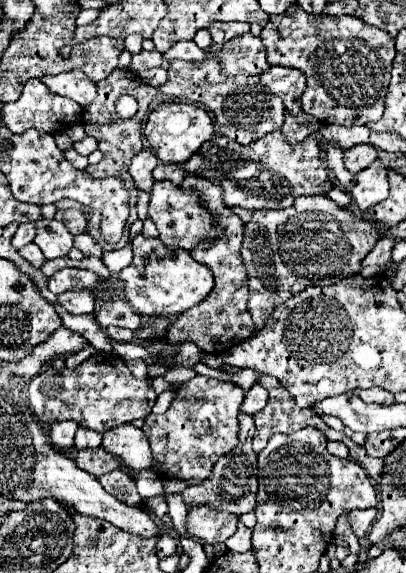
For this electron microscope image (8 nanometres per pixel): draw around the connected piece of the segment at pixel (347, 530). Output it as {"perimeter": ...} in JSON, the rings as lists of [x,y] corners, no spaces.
{"perimeter":[[[344,512],[344,516],[340,516],[340,520],[336,522],[334,544],[350,548],[352,554],[360,554],[360,542],[356,538],[356,534],[352,532],[352,526],[348,524],[348,512]]]}

